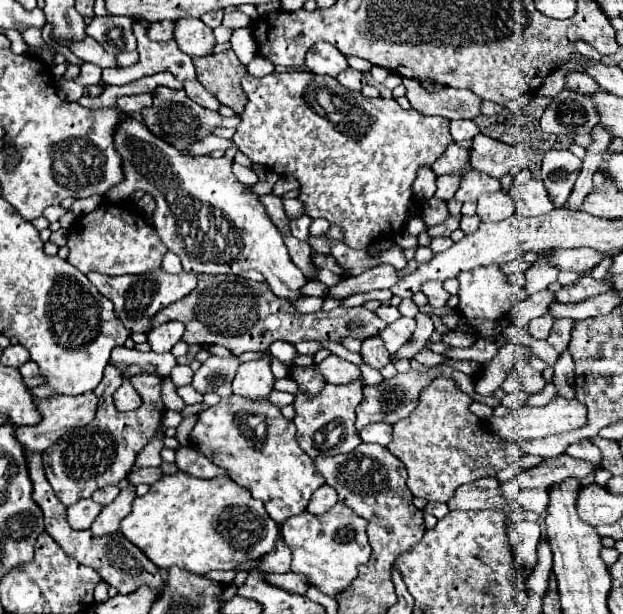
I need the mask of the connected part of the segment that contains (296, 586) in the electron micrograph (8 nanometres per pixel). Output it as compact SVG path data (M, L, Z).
M264 573L262 575L266 583L276 585L288 593L296 593L296 595L306 595L308 591L308 581L304 581L304 577L300 577L300 573L284 573L284 575L276 575L276 573Z

